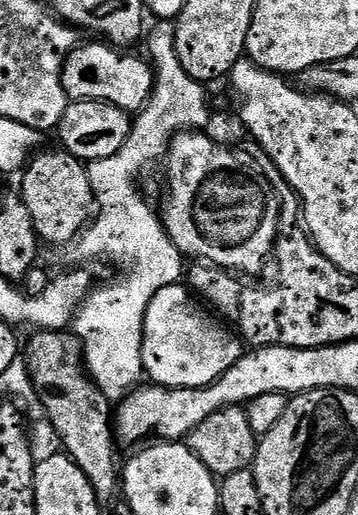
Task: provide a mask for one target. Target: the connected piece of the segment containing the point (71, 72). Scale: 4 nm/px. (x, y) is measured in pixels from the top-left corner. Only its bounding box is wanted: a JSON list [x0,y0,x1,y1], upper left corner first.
[62,43,154,115]

